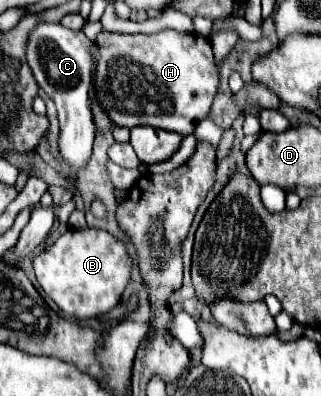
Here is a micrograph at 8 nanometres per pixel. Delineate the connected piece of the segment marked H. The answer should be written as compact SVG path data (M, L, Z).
M167 28L155 34L101 32L97 44L97 92L113 126L153 126L193 134L195 124L209 114L219 74L207 38Z

